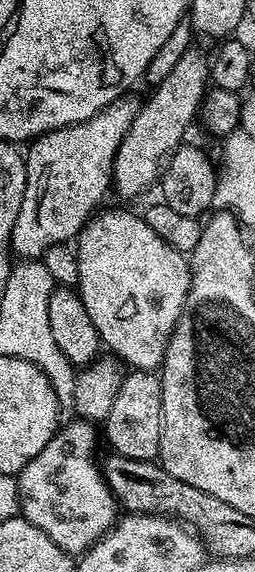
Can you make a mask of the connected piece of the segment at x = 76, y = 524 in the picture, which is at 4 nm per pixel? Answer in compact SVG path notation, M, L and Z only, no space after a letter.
M74 419L68 423L62 424L57 430L57 434L47 443L47 447L43 447L43 451L39 451L39 455L35 455L35 459L31 459L31 463L27 463L27 467L23 467L21 473L16 474L17 490L19 491L19 499L21 500L20 516L30 521L35 527L39 527L39 531L43 531L43 535L47 535L47 539L51 539L51 543L55 543L64 552L70 555L82 555L88 552L90 548L102 536L113 528L119 517L119 506L113 497L113 492L107 487L107 483L101 478L101 466L99 464L99 452L97 453L97 437L99 441L99 433L97 433L92 424L88 421Z

